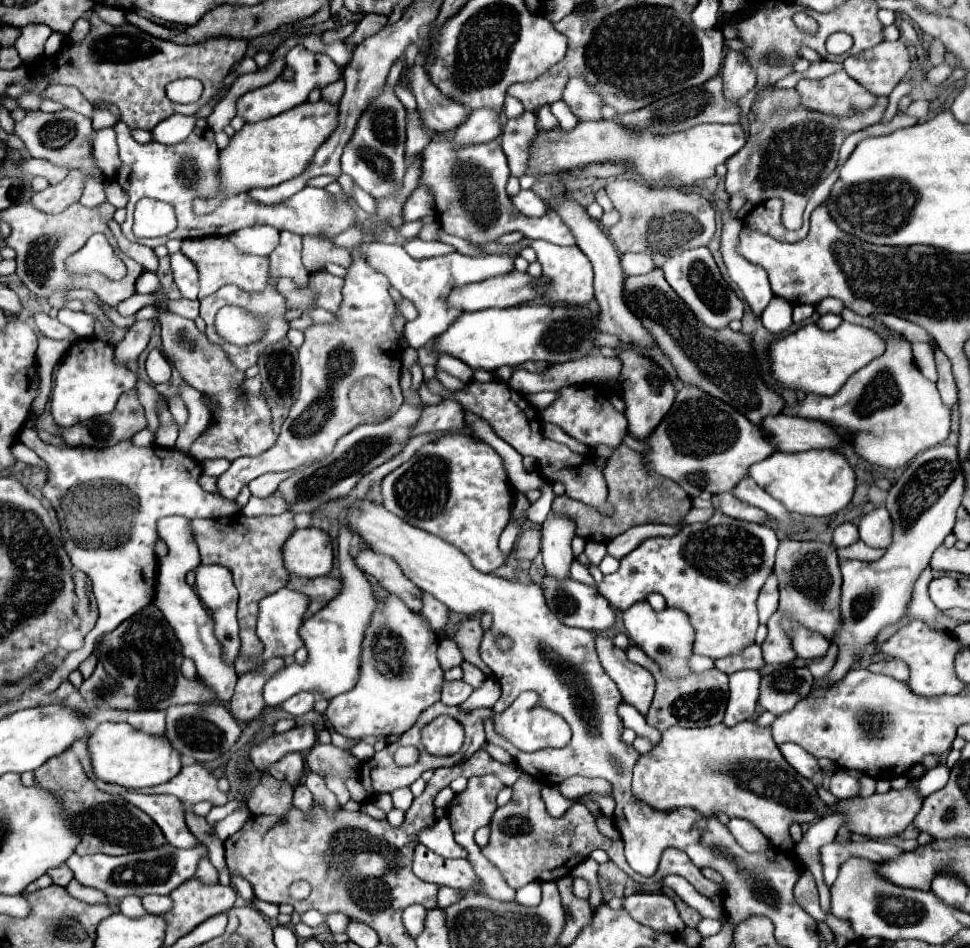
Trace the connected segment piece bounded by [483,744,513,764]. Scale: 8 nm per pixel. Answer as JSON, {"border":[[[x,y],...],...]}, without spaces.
{"border":[[[485,744],[483,746],[485,750],[487,750],[487,754],[491,756],[491,758],[495,758],[495,760],[499,760],[499,762],[503,762],[503,764],[511,764],[513,762],[513,758],[503,750],[503,748],[499,748],[499,746],[493,746],[493,744]]]}

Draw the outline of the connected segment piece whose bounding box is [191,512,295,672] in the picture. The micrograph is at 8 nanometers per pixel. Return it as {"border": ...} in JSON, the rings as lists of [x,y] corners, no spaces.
{"border":[[[285,512],[279,516],[267,516],[267,518],[265,516],[247,518],[243,514],[231,514],[231,516],[223,516],[223,518],[191,520],[191,534],[199,546],[201,564],[221,564],[233,572],[233,582],[239,590],[237,620],[239,620],[241,648],[239,648],[237,658],[255,662],[255,666],[249,672],[261,670],[261,666],[265,664],[261,660],[263,646],[255,634],[257,604],[261,598],[283,588],[289,580],[289,574],[283,568],[281,546],[293,530],[295,528],[293,528],[293,514],[291,512]]]}

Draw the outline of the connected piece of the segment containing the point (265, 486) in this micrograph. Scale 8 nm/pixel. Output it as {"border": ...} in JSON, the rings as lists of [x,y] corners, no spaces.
{"border":[[[297,470],[273,472],[273,474],[265,474],[261,478],[255,478],[253,482],[249,482],[249,490],[253,496],[269,496],[277,490],[277,482],[283,482],[289,474],[297,474]]]}

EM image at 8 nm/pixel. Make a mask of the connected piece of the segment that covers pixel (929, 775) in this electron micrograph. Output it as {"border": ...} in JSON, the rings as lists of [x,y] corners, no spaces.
{"border":[[[937,766],[933,770],[927,770],[925,776],[915,782],[917,794],[921,794],[921,798],[929,796],[931,792],[943,788],[947,784],[947,778],[949,778],[949,768],[947,766]]]}

